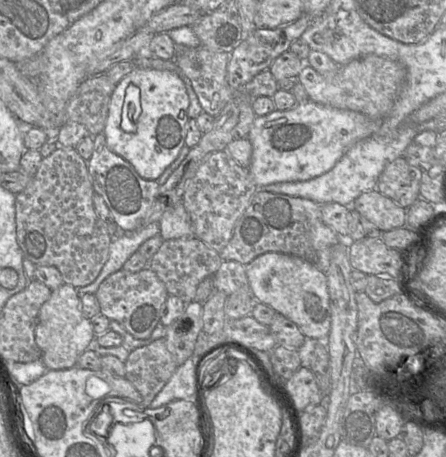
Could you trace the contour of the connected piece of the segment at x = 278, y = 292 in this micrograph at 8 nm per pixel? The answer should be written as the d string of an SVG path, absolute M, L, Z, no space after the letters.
M267 252L244 265L251 294L257 302L272 307L294 322L305 337L327 338L331 327L326 274L300 257Z

